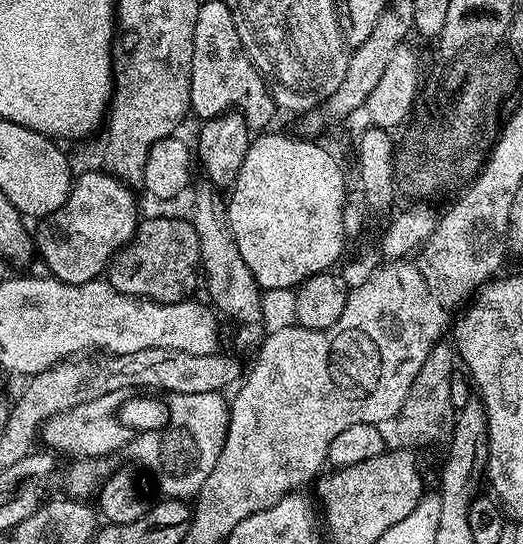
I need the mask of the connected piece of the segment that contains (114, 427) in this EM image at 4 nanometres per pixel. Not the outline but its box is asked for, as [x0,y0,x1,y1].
[40,392,132,459]

